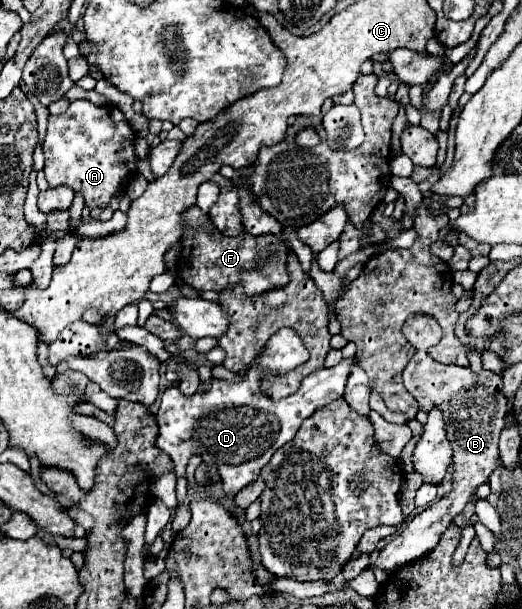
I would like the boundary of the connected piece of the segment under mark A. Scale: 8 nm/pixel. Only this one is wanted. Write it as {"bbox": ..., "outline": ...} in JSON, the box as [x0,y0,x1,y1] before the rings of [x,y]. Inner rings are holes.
{"bbox":[42,99,138,209],"outline":[[[84,99],[72,101],[64,115],[50,115],[48,119],[48,133],[42,147],[48,185],[70,187],[76,195],[84,197],[90,209],[108,207],[110,199],[126,191],[128,183],[138,175],[134,139],[136,133],[116,105],[94,105]]]}

